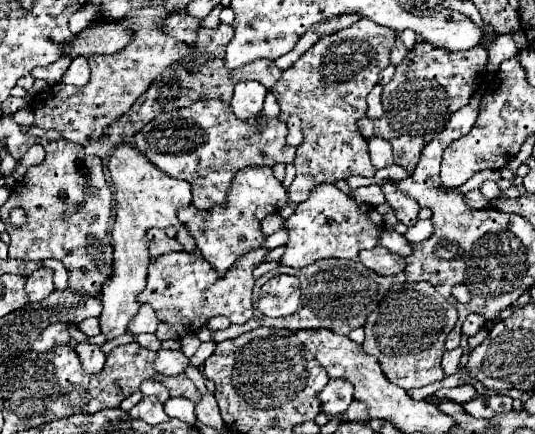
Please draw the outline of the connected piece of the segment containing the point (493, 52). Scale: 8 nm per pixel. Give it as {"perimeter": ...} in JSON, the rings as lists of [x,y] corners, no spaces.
{"perimeter":[[[498,35],[488,49],[488,73],[496,73],[500,63],[514,57],[516,53],[518,53],[518,47],[512,35]]]}

